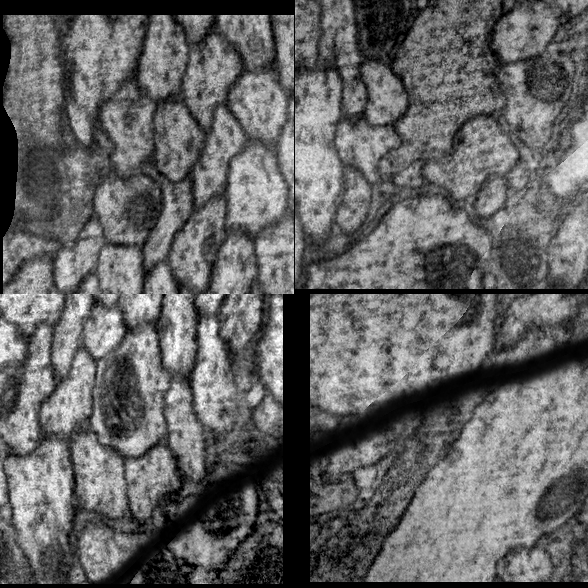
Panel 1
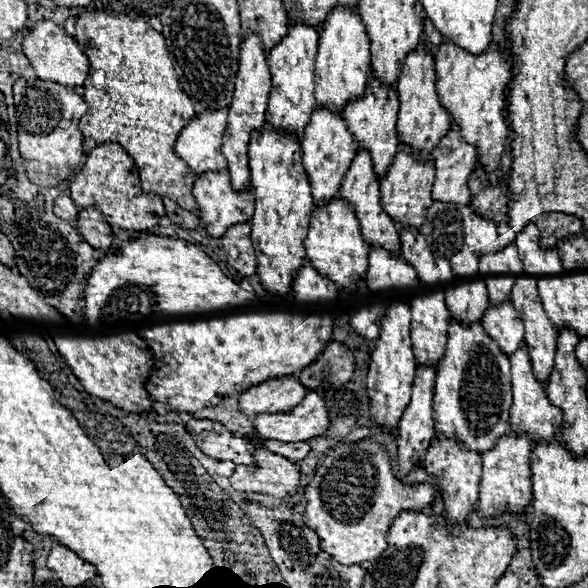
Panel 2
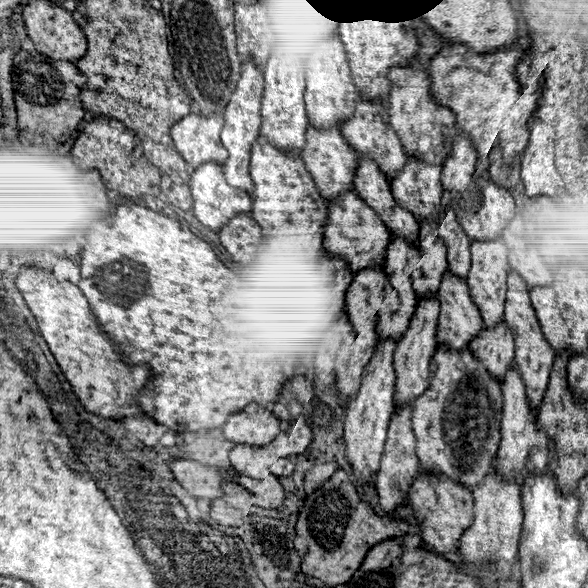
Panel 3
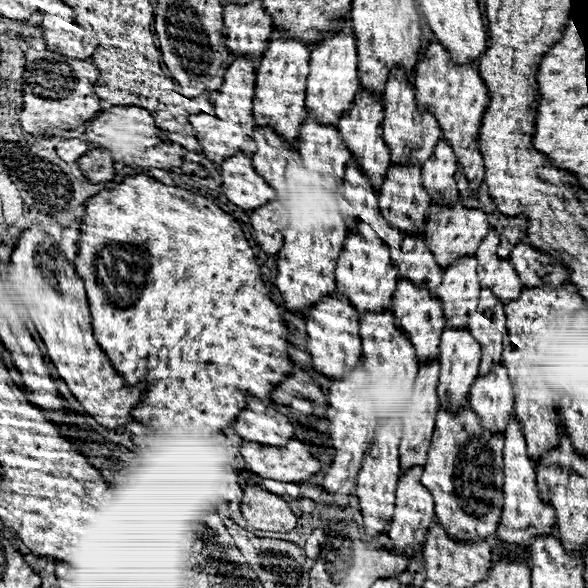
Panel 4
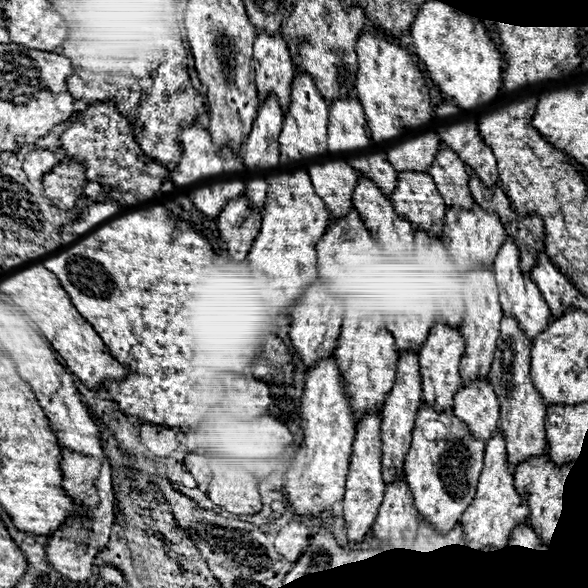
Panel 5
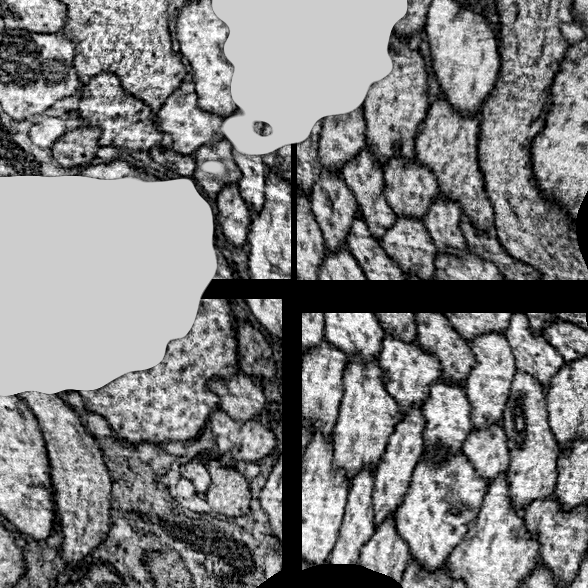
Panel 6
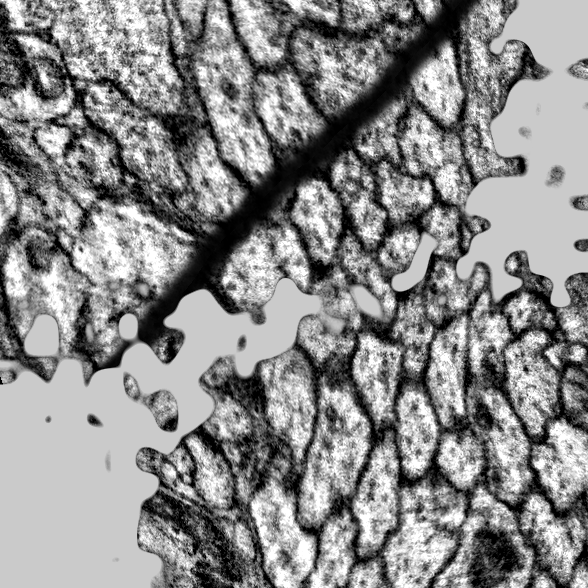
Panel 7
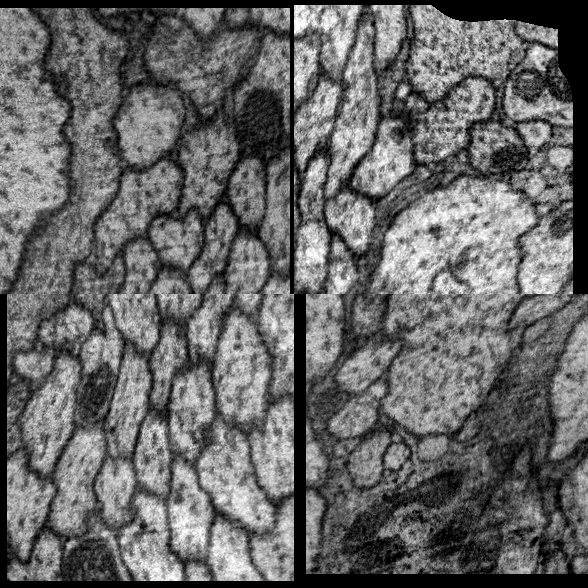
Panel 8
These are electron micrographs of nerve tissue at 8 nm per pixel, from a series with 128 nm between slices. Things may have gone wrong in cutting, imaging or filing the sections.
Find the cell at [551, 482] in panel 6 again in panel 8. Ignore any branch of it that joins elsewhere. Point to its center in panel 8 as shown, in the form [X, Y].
[81, 459]

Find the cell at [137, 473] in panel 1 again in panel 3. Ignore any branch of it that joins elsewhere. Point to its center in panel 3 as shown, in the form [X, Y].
[444, 510]

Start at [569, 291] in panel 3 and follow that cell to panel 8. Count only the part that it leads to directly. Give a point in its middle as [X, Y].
[47, 419]

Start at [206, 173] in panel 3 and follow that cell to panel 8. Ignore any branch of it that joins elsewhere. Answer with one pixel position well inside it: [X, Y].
[354, 221]

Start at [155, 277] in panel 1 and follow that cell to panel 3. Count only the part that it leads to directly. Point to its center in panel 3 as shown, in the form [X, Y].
[459, 322]

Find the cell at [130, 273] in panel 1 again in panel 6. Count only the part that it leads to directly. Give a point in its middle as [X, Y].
[486, 390]

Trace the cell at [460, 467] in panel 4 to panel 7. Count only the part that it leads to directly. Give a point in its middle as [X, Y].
[422, 546]

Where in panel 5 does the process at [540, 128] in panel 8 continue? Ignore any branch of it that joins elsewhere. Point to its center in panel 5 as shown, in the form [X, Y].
[40, 162]

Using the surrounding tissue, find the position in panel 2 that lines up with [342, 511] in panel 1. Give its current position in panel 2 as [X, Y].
[253, 500]

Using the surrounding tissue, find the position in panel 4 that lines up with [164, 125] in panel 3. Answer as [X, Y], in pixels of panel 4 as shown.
[185, 116]

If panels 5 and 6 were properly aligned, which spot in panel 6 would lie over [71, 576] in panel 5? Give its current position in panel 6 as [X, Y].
[71, 585]

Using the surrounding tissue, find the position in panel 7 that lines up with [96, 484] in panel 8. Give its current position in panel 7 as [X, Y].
[483, 477]

